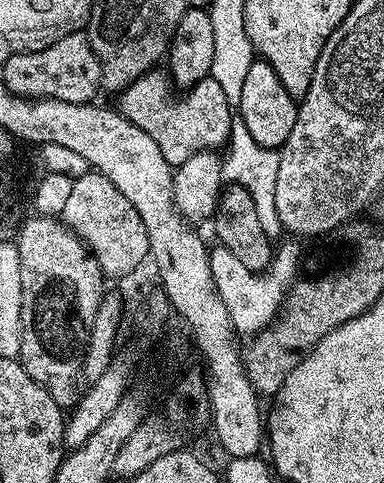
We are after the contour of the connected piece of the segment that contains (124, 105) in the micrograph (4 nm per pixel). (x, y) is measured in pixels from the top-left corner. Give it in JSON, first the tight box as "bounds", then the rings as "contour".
{"bounds":[118,70,234,165],"contour":[[[153,70],[142,74],[142,78],[119,93],[118,111],[127,120],[134,122],[134,126],[146,130],[146,134],[150,134],[154,142],[158,142],[162,158],[166,158],[170,165],[184,164],[188,158],[199,152],[223,149],[229,143],[234,108],[229,104],[226,94],[222,94],[222,86],[209,78],[199,80],[194,87],[187,89],[185,96],[188,97],[181,104],[176,104],[176,95],[178,92],[169,73]]]}

